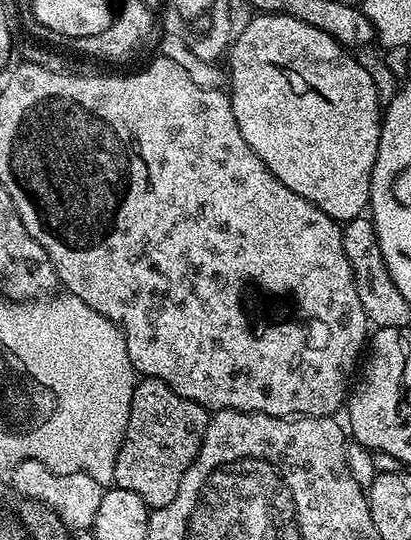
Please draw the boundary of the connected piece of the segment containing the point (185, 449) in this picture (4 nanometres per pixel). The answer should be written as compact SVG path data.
M154 376L138 379L133 385L125 440L115 458L113 484L132 490L150 509L162 508L179 494L179 482L199 454L201 440L209 425L210 413L201 404L183 398Z

